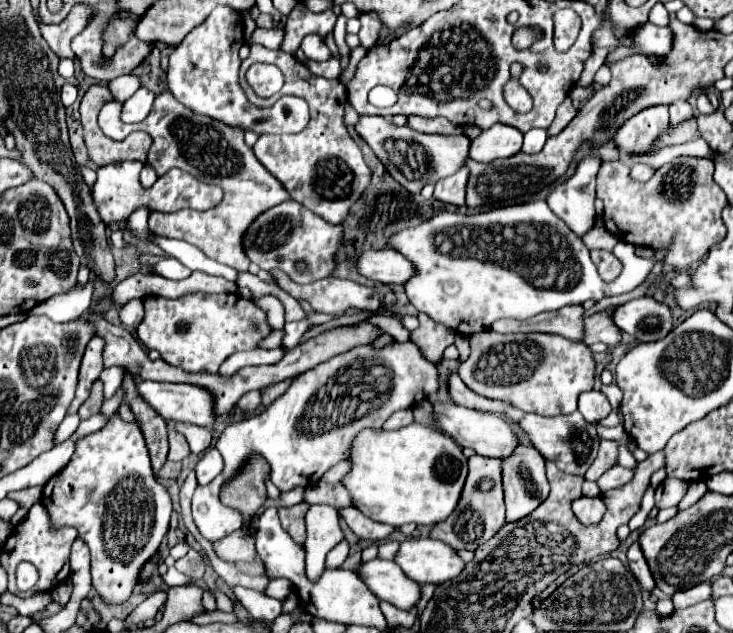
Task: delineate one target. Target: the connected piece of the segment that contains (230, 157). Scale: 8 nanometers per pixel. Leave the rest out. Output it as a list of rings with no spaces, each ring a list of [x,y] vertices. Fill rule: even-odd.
[[[168,91],[156,95],[154,105],[150,115],[140,121],[140,123],[122,123],[120,119],[120,103],[118,101],[110,101],[102,107],[100,115],[98,115],[98,125],[104,131],[104,135],[112,137],[112,139],[124,139],[128,133],[132,131],[146,131],[148,135],[152,135],[152,147],[148,151],[148,163],[156,169],[158,175],[166,173],[172,167],[178,169],[186,169],[188,173],[192,173],[194,177],[198,177],[200,181],[206,183],[214,183],[220,185],[224,189],[224,199],[220,201],[220,205],[216,205],[214,209],[208,211],[176,211],[176,213],[152,213],[148,223],[152,233],[162,235],[162,237],[170,237],[170,239],[180,239],[186,243],[196,245],[198,249],[202,249],[210,259],[218,261],[218,263],[226,263],[228,267],[234,267],[236,271],[246,271],[250,265],[250,259],[246,255],[244,249],[244,235],[248,231],[248,227],[270,207],[284,203],[286,199],[290,199],[290,195],[286,193],[286,189],[282,187],[282,183],[270,175],[270,171],[254,157],[252,149],[246,147],[244,143],[244,133],[240,129],[230,129],[228,125],[222,125],[220,121],[212,121],[210,117],[204,115],[196,115],[190,109],[186,109],[182,103],[176,101],[176,97]]]

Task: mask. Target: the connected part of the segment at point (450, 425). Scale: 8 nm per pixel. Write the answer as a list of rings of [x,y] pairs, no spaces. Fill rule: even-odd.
[[[434,403],[434,409],[436,409],[440,431],[450,435],[458,445],[474,449],[482,457],[498,457],[498,459],[510,457],[514,453],[514,449],[520,445],[516,431],[500,415],[466,409],[466,407],[460,407],[456,403]]]

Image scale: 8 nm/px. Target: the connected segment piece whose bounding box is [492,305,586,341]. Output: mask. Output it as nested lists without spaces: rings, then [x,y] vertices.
[[[568,305],[554,313],[538,313],[526,321],[516,319],[500,319],[492,325],[496,333],[556,333],[572,341],[584,339],[584,307],[582,305]]]

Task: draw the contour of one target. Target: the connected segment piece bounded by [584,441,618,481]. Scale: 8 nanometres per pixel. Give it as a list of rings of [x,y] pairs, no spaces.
[[[602,441],[600,449],[598,449],[598,457],[590,465],[590,469],[586,471],[584,479],[586,481],[596,481],[602,473],[606,473],[616,463],[618,463],[618,443],[616,441]]]

